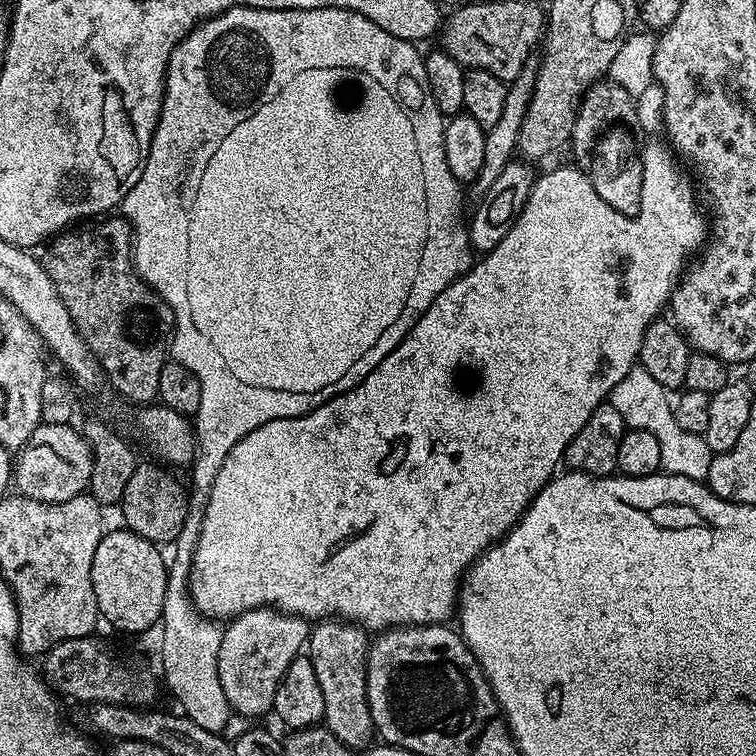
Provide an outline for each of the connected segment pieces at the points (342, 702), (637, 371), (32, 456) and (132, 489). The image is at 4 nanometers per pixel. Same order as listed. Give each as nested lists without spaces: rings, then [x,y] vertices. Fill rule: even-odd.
[[[329,618],[319,621],[309,631],[306,645],[314,666],[314,674],[318,677],[318,686],[322,686],[323,727],[328,728],[330,734],[338,738],[338,742],[353,750],[367,749],[370,744],[368,739],[373,739],[374,736],[366,686],[369,643],[369,633],[359,624]]]
[[[637,366],[630,370],[630,374],[626,374],[626,378],[622,378],[622,382],[618,382],[618,386],[614,386],[610,402],[614,410],[622,414],[629,429],[646,430],[649,434],[654,434],[654,438],[658,438],[658,446],[662,446],[660,466],[667,475],[685,476],[697,482],[707,481],[714,454],[710,446],[706,446],[703,436],[690,434],[682,430],[682,426],[678,426],[672,413],[674,404],[670,396],[668,400],[668,396],[669,393],[661,384],[654,382],[654,378],[650,378],[644,368]]]
[[[41,422],[30,434],[26,446],[14,456],[14,488],[19,495],[34,498],[38,502],[66,502],[75,496],[85,495],[92,473],[92,448],[79,431],[72,429],[71,423],[48,425]]]
[[[137,463],[134,474],[130,474],[130,482],[126,482],[126,490],[119,502],[118,511],[128,523],[125,524],[127,531],[146,538],[151,544],[168,546],[176,541],[179,531],[182,530],[182,524],[190,509],[190,500],[188,503],[183,488],[167,472],[169,469],[156,464]]]

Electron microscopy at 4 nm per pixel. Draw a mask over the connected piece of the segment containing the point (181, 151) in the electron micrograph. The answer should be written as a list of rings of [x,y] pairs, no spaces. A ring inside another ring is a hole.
[[[315,8],[309,12],[289,12],[287,10],[233,10],[214,16],[203,24],[196,25],[188,36],[180,41],[180,47],[172,53],[172,60],[168,64],[168,78],[164,81],[164,104],[160,108],[160,121],[156,124],[152,145],[144,163],[142,174],[138,182],[134,182],[134,190],[126,194],[122,205],[123,219],[132,225],[132,262],[136,272],[157,294],[170,306],[176,319],[176,329],[172,332],[170,341],[170,356],[175,363],[186,366],[194,378],[198,378],[198,386],[202,386],[202,406],[198,406],[194,417],[194,431],[196,434],[196,458],[190,465],[192,471],[192,488],[196,491],[197,505],[203,506],[208,502],[208,495],[214,486],[214,478],[218,478],[218,470],[222,470],[222,462],[226,462],[226,454],[250,430],[258,430],[258,426],[266,426],[266,422],[278,418],[291,416],[305,416],[314,411],[328,400],[341,396],[350,391],[355,384],[361,384],[372,371],[404,340],[404,335],[412,329],[414,323],[411,315],[403,320],[396,320],[400,314],[401,305],[409,305],[408,284],[412,284],[412,276],[416,276],[416,260],[420,260],[420,248],[424,248],[424,236],[436,236],[436,224],[444,220],[452,220],[452,216],[462,214],[460,206],[460,181],[450,174],[450,166],[446,166],[446,146],[444,145],[444,126],[446,117],[438,110],[434,102],[434,94],[430,94],[430,82],[426,82],[426,66],[424,56],[417,45],[411,40],[394,38],[394,34],[386,34],[382,26],[374,26],[370,18],[362,18],[362,14],[354,14],[350,10],[341,8]]]

